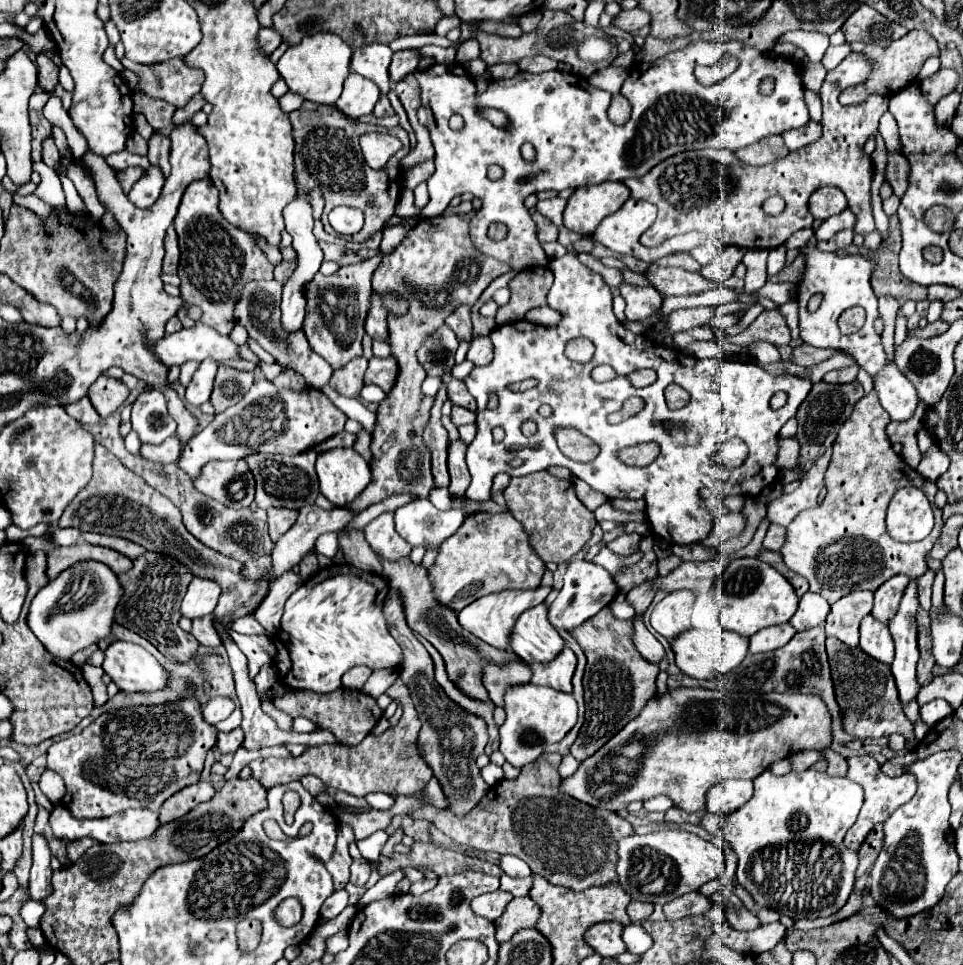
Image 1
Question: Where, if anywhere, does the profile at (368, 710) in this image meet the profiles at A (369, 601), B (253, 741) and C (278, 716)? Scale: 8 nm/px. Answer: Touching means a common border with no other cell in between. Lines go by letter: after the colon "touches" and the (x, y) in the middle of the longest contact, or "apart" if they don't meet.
A: touches (315, 691)
B: touches (331, 732)
C: touches (282, 710)

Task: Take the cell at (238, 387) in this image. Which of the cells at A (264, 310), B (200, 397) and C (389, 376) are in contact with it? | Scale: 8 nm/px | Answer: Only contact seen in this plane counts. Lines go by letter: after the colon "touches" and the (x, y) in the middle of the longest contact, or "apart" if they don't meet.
A: apart
B: touches (213, 383)
C: apart

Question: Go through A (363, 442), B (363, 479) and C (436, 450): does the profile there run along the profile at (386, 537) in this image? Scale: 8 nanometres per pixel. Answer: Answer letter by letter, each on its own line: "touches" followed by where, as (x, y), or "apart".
A: apart
B: apart
C: apart

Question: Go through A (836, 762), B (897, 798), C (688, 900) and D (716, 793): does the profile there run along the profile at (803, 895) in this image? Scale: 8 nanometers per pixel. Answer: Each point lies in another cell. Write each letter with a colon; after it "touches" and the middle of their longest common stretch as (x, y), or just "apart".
A: touches (833, 775)
B: touches (858, 813)
C: apart
D: touches (745, 802)

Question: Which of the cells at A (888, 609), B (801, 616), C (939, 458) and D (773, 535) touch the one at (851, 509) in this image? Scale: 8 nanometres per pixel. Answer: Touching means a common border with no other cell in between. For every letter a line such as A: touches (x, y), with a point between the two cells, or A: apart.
A: touches (890, 579)
B: touches (820, 595)
C: touches (923, 476)
D: touches (785, 539)

